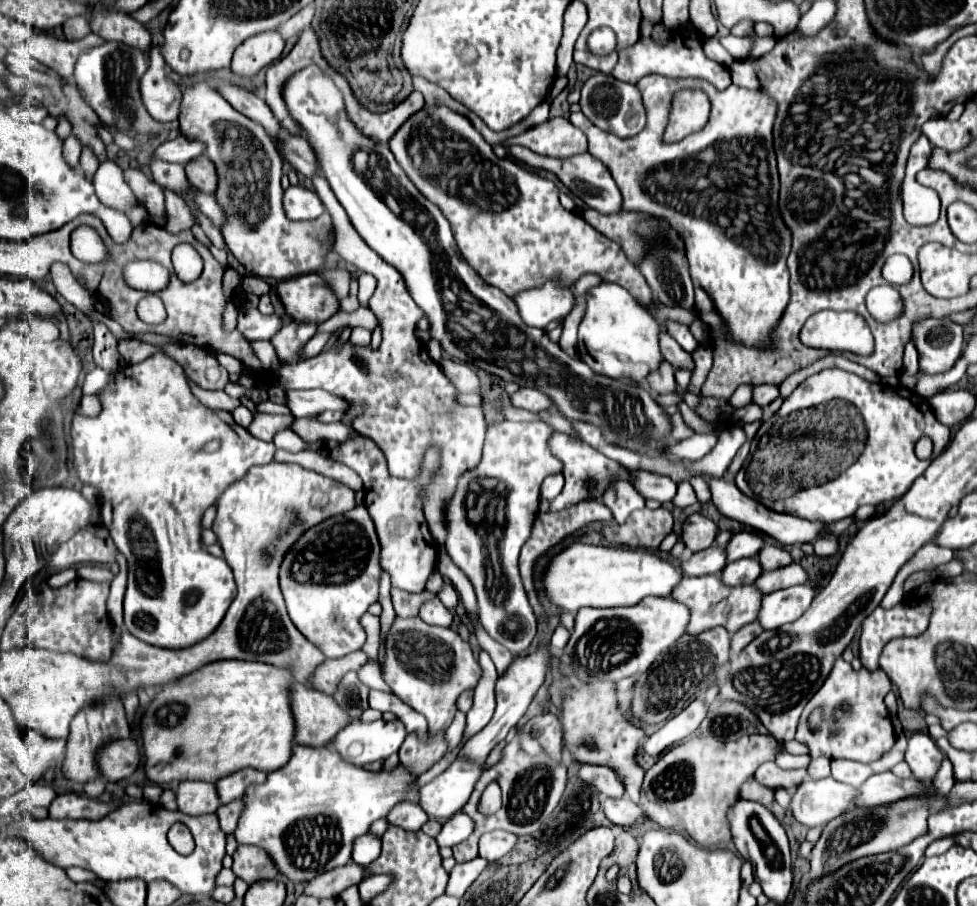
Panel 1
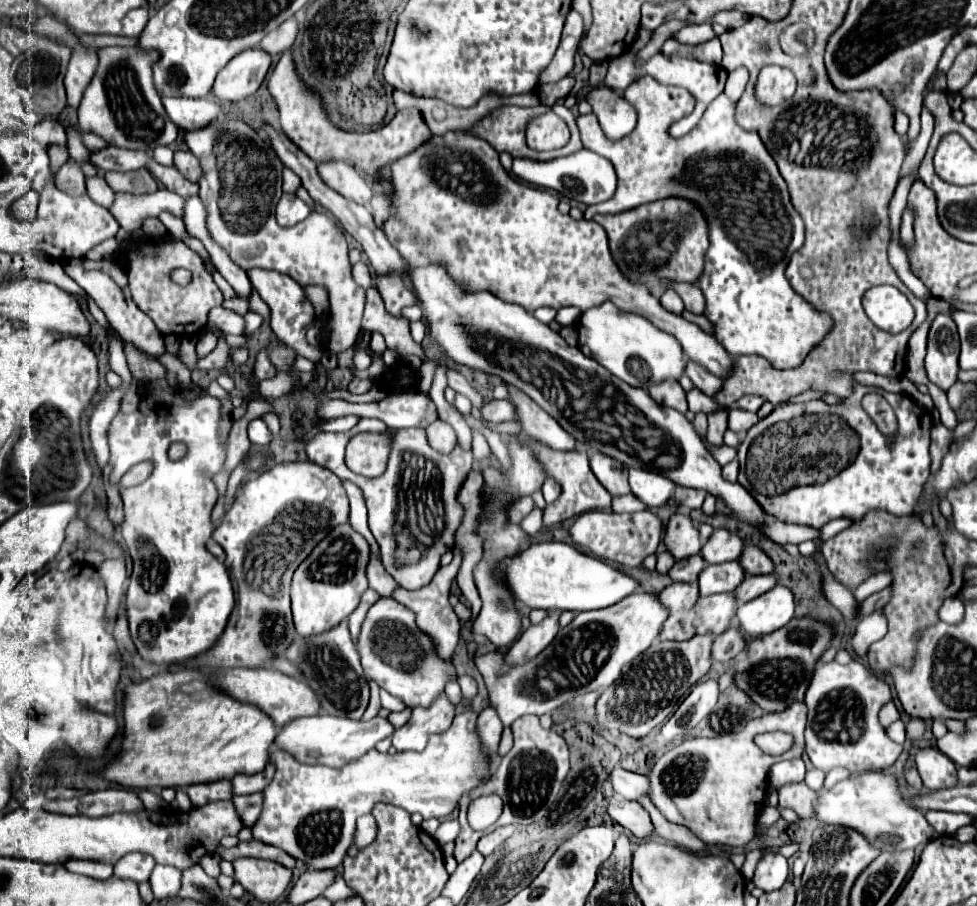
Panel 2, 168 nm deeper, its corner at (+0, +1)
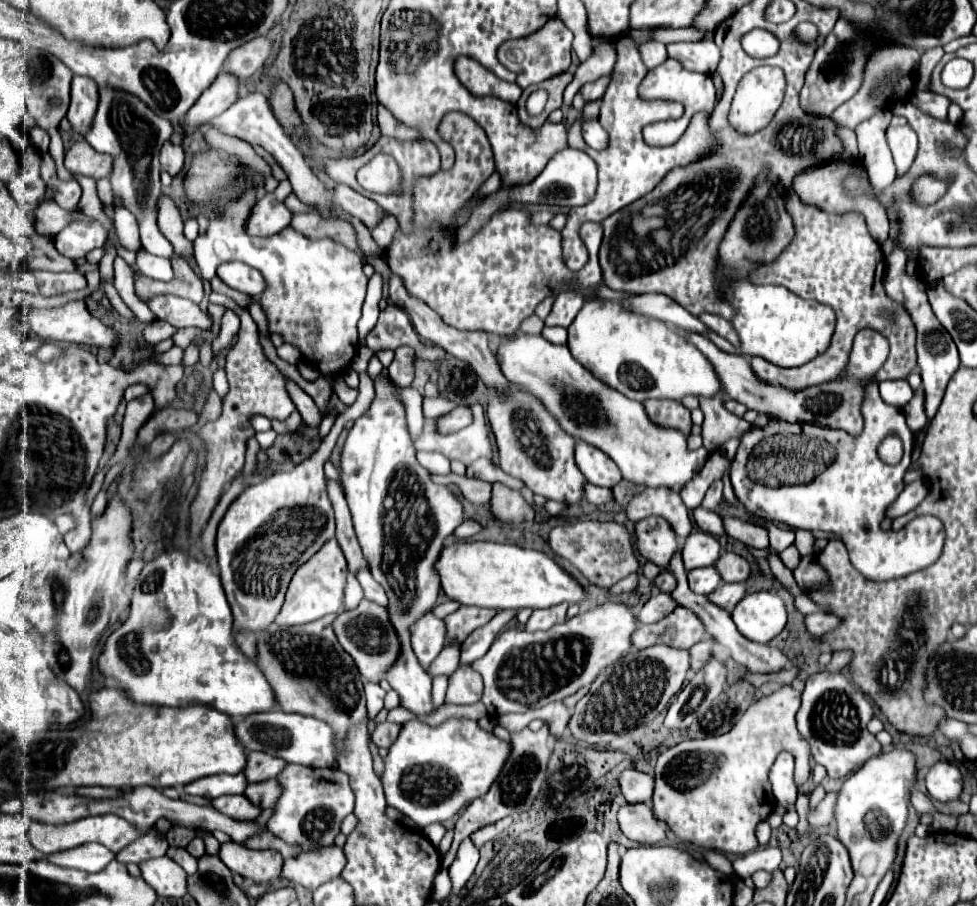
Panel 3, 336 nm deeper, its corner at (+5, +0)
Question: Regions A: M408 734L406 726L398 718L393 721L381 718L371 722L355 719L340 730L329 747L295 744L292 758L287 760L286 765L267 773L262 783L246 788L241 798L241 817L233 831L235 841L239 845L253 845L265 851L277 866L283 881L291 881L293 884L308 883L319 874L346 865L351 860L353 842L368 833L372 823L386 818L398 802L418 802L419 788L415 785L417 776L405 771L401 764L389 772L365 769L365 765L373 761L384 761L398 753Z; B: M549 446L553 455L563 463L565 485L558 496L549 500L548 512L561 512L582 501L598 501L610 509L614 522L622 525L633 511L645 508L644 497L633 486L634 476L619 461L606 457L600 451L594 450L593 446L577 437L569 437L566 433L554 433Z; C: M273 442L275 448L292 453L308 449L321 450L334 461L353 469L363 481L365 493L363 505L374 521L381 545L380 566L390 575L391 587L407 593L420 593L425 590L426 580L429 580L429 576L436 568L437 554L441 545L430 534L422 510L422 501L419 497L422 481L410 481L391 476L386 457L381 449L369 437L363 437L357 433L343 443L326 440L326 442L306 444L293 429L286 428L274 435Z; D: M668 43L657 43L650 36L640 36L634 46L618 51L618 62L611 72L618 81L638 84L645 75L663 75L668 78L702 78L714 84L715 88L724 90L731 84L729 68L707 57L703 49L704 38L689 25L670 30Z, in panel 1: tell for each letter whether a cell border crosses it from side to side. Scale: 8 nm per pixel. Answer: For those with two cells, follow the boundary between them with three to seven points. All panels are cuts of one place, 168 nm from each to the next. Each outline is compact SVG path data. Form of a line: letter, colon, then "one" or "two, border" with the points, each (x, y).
A: two, border (328, 747), (334, 749), (350, 763), (364, 767)
B: two, border (632, 484), (625, 480), (617, 480), (605, 491), (602, 498), (603, 501)
C: one
D: one

